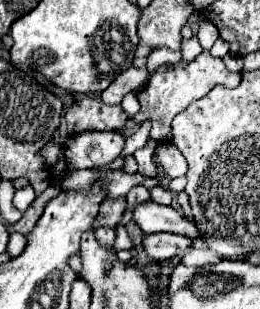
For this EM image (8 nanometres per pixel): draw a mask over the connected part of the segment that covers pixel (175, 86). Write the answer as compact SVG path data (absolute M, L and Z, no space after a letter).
M203 50L193 62L189 64L175 64L173 68L159 68L147 88L143 92L139 92L139 104L141 104L141 110L137 112L135 116L135 122L143 122L143 120L155 120L155 140L165 140L169 142L171 136L169 136L169 124L171 120L183 112L191 102L203 98L213 86L217 84L239 84L239 74L233 74L225 68L225 62L221 58L213 58L209 50Z

